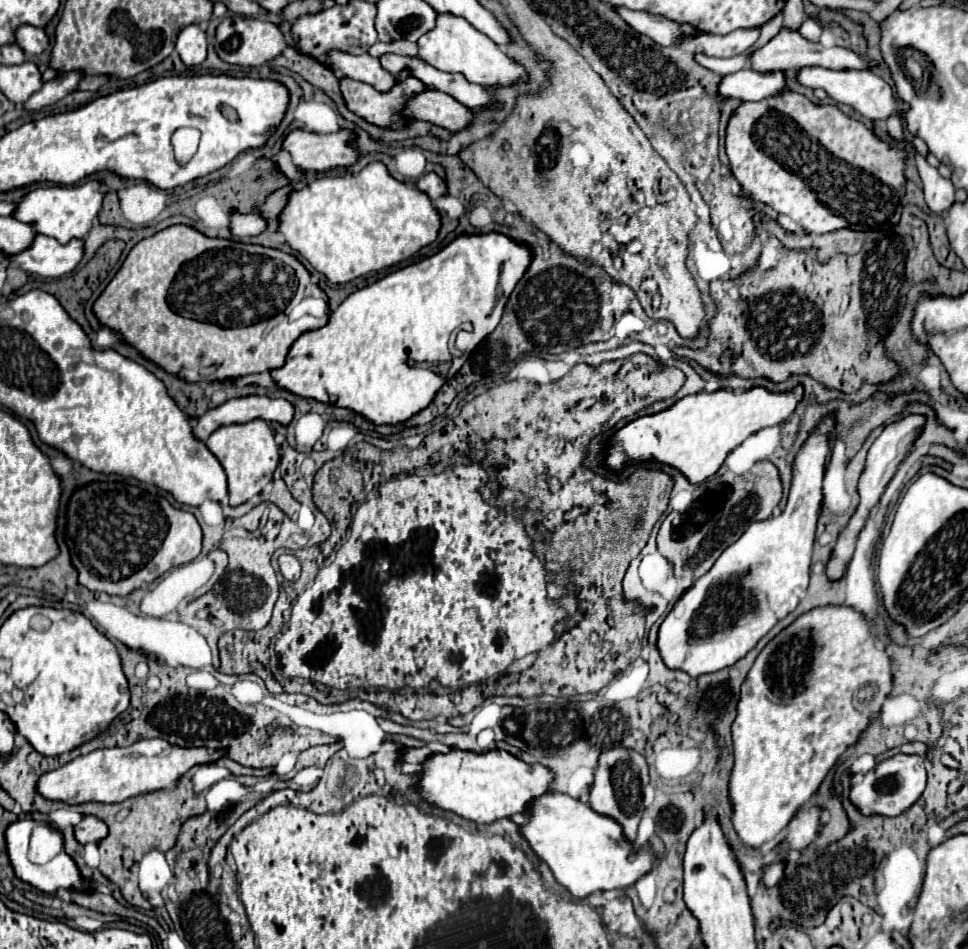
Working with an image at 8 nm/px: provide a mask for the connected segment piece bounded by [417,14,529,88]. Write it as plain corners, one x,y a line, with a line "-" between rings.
439,14
437,26
419,38
419,58
441,72
461,72
469,82
481,86
509,88
519,82
529,82
527,68
507,56
491,38
477,32
467,20
453,14

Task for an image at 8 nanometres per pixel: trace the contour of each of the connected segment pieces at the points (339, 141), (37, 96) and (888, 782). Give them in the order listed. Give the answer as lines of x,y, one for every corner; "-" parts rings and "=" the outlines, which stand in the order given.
293,130
283,140
283,150
291,156
301,172
323,172
337,166
351,166
359,152
349,144
351,132
339,130
335,134
315,134
=
61,74
61,78
53,78
49,82
43,84
43,88
39,92
35,92
27,102
25,102
25,108
27,110
39,110
47,104
53,104
57,100
61,100
63,96
71,94
79,82
81,82
81,74
=
897,754
893,758
887,758
879,762
873,770
867,774
855,776
851,780
851,792
849,800
861,814
881,814
881,816
899,816
905,810
909,810
919,796
925,790
925,766
923,766
923,756
907,756
907,754

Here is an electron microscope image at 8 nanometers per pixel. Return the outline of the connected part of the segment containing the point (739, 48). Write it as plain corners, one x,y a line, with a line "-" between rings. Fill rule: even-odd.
759,28
751,30
735,30
727,36
713,34
713,32
703,32
697,36
682,38
683,42
691,42
703,48
703,54
707,56
719,56
719,58
731,58
737,54
743,54
749,50
759,38

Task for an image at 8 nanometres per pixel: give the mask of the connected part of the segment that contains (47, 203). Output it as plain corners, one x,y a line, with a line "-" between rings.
87,180
79,186
47,186
29,192
13,214
21,222
31,222
39,234
51,236
61,244
67,244
71,238
85,238
91,230
93,218
103,206
103,184
99,180

